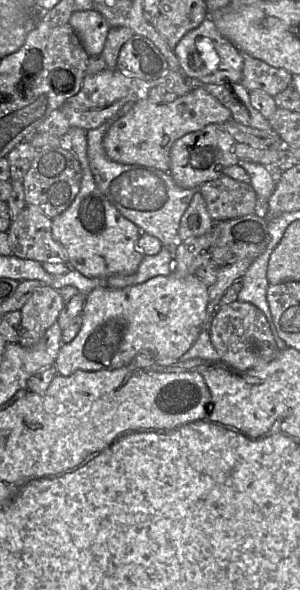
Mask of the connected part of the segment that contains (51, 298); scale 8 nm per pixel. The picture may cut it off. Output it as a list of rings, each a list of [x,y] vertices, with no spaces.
[[[41,285],[20,310],[21,325],[19,344],[34,346],[58,319],[65,300],[51,285]]]

